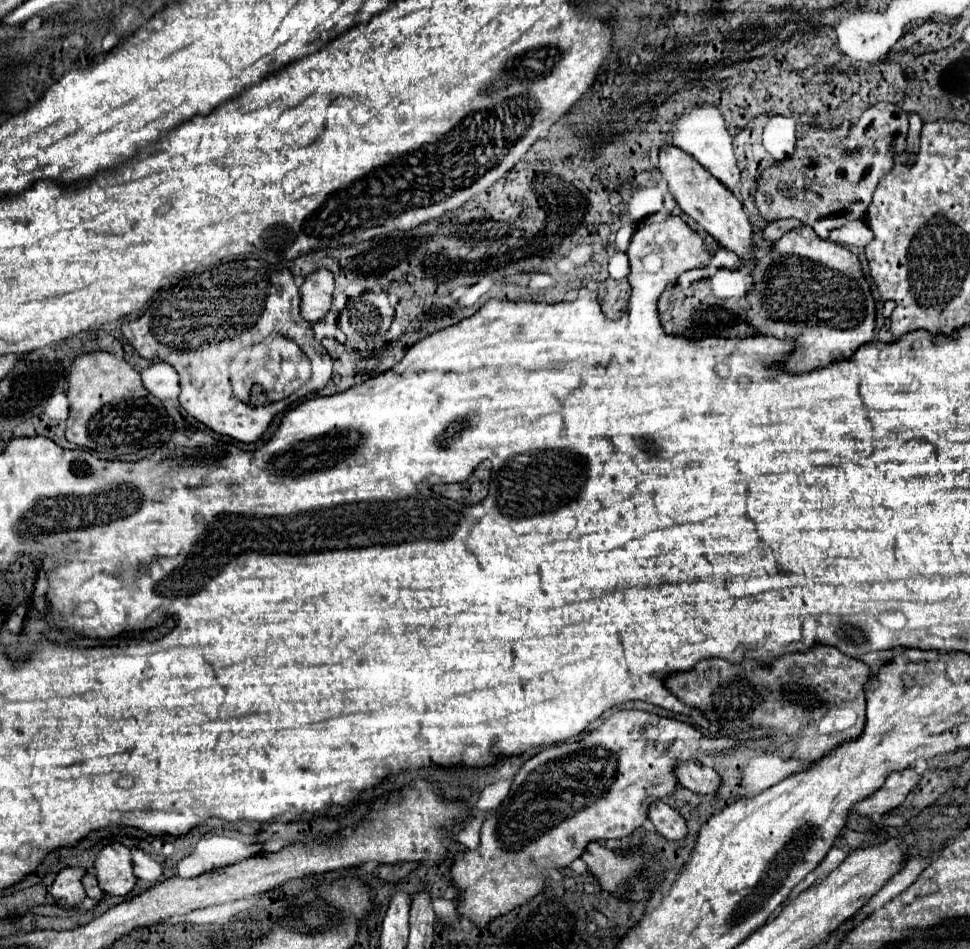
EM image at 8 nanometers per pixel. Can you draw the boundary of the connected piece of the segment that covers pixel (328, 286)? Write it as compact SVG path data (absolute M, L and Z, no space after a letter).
M318 268L316 272L308 274L304 278L304 284L300 286L302 318L306 318L308 322L324 318L330 310L332 292L334 292L334 276L330 270Z

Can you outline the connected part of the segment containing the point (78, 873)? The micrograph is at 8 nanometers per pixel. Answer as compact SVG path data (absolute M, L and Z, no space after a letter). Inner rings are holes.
M62 868L56 874L56 880L52 884L52 896L58 900L62 906L74 906L80 904L86 898L86 892L80 884L80 878L86 870L84 868Z

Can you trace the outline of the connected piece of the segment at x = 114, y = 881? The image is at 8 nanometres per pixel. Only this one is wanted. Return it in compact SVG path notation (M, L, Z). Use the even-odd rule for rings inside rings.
M120 842L106 844L96 862L96 878L98 886L110 896L126 896L132 892L136 884L136 876L132 872L130 850Z

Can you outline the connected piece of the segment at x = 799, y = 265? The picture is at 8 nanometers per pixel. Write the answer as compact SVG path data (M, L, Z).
M808 224L792 228L780 240L776 240L776 244L772 244L772 250L756 260L752 268L752 278L754 284L746 294L746 324L750 324L750 328L754 328L754 334L758 336L772 336L778 340L790 340L794 344L794 350L782 362L782 368L786 372L812 372L836 362L838 358L852 358L852 354L862 344L874 340L876 306L870 284L862 274L862 264L858 256L838 242L822 240Z

